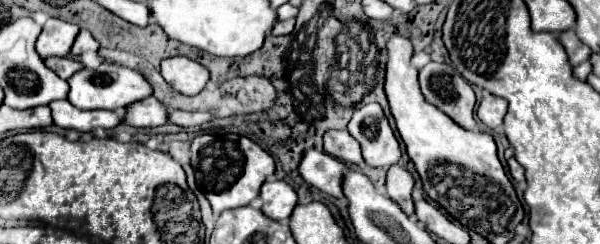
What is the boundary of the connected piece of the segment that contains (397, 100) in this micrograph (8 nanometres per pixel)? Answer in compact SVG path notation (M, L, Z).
M402 36L390 38L388 64L386 64L386 96L390 102L390 110L396 120L398 132L406 144L406 152L412 158L412 162L416 164L416 170L424 182L426 194L437 203L445 203L445 209L450 210L450 214L454 217L454 208L450 208L448 200L440 202L437 190L430 184L430 180L426 180L426 168L430 168L430 164L438 164L438 160L454 160L454 164L466 164L466 168L470 168L470 172L478 172L480 176L486 176L486 178L492 178L492 172L494 172L494 182L514 200L516 192L510 184L504 166L498 160L494 138L486 132L470 132L470 130L460 128L444 112L440 112L436 106L428 104L420 92L418 70L414 66L410 66L410 58L412 58L410 40L406 40Z

